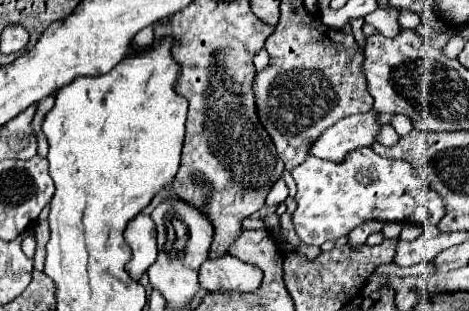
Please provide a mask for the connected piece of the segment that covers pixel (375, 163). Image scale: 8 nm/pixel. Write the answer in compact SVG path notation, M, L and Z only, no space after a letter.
M371 148L349 152L343 162L319 160L307 156L293 172L297 182L297 210L293 224L299 238L307 244L321 246L325 240L337 240L367 220L381 222L423 222L437 226L445 214L443 200L433 188L415 174L409 162L377 156Z

